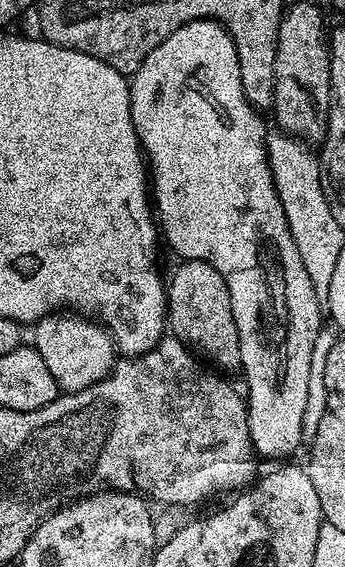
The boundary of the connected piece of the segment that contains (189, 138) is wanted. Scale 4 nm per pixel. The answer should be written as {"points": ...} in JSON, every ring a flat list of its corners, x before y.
{"points":[[192,21,187,23,183,27,179,27,179,31,175,31,175,35,167,35,167,39,163,39,163,43,159,43,159,47,155,47,155,51,151,51,151,55,147,55,147,59,143,59,141,66,136,69,131,75,129,81,129,98,131,99,131,119,133,120,133,126,137,132,137,140,141,142,143,150,143,156,147,162,148,172,151,174,151,201,155,206,155,217,159,222,160,232,163,234,163,241,170,245,175,252,178,253,178,258,184,260,203,260,204,263,209,263,212,267,215,267,216,271,219,271,220,275,223,275,223,280,227,283,227,291,230,292,231,312,235,319,235,327,238,328,239,337,239,355,241,356,240,372,245,372,245,389,247,394,247,416,249,418,249,441,253,444,254,450,258,454,261,453,265,457,285,457,281,459,289,459,293,452,297,448,303,445,301,438,301,428,303,427,303,409,307,405,307,381,311,374,311,357,315,346,315,339,318,332,323,329,323,323,321,323,321,313,323,317,323,305,322,302,317,300,315,295,315,287,311,287,311,279,307,275,307,270,303,268,303,259,299,259,299,251,295,248,295,239,291,239,291,231,287,227,287,215,283,211,283,203,279,203,279,195,275,191,275,183,273,182,273,176,271,175,271,167,269,166,269,160,267,159,267,147,265,146,265,138,267,136,267,128,261,122,262,114,258,110,254,109,249,104,247,98,245,98,245,92,243,91,243,83,239,79,239,59,237,58,237,52,235,51,235,43,231,39,231,35,225,30,224,25,219,21]]}

